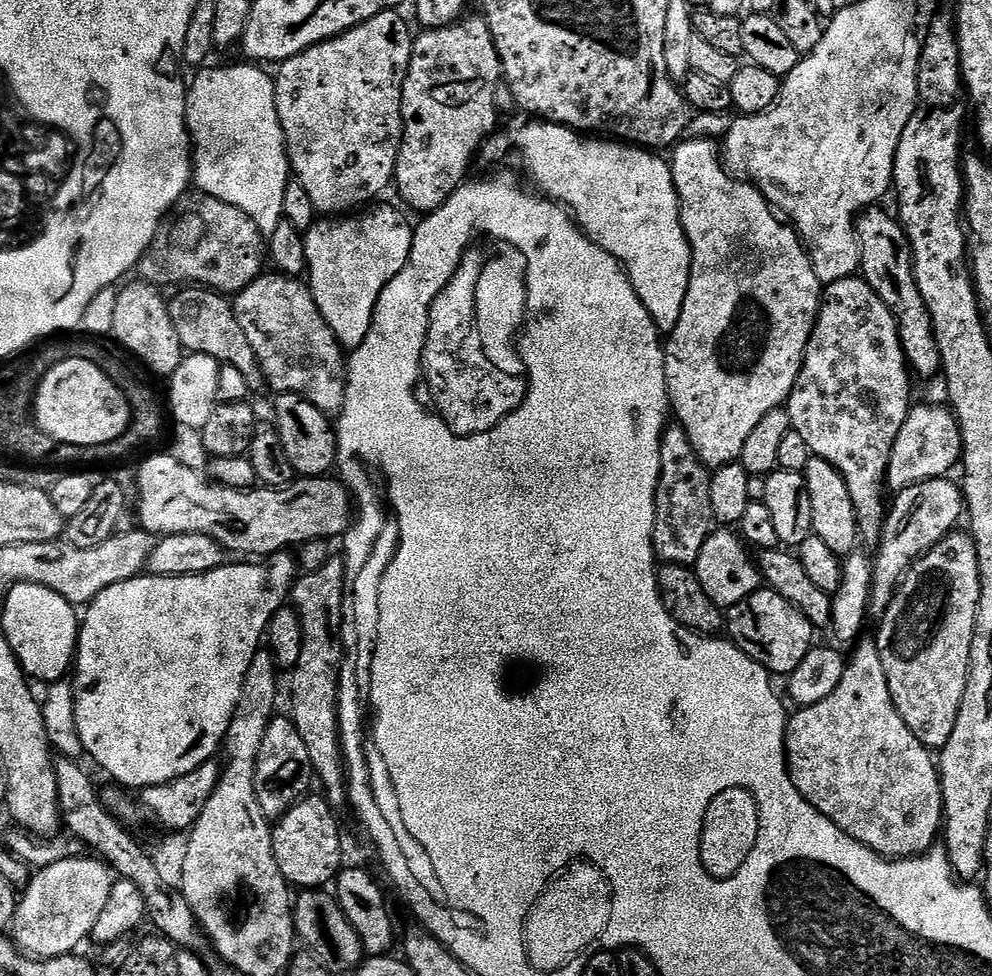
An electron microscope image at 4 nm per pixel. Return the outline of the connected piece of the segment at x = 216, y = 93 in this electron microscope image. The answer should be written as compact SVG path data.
M251 63L236 64L233 68L212 68L204 66L193 80L190 80L188 90L188 134L192 138L194 149L194 184L199 191L205 192L207 196L218 198L230 206L238 206L250 219L256 223L260 232L270 234L278 230L281 220L284 219L284 199L286 198L286 186L290 179L290 165L288 163L288 146L284 142L284 131L278 118L276 109L276 82L271 75L263 72L263 67L253 66Z

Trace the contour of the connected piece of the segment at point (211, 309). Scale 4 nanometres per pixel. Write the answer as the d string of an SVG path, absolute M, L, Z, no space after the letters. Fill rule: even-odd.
M184 286L177 292L180 293L171 297L168 309L174 322L174 330L178 334L178 342L185 353L209 356L220 365L234 366L234 370L239 370L246 377L249 389L264 388L265 374L245 331L236 320L233 301L227 295L203 286Z

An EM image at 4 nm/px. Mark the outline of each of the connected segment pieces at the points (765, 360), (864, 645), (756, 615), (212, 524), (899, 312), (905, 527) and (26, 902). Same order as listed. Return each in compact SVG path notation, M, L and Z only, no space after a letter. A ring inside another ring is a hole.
M688 138L677 143L671 153L673 156L670 156L674 186L680 199L682 226L688 243L692 245L693 274L686 294L686 302L682 306L682 314L667 341L664 358L671 411L674 413L675 419L676 416L680 419L677 420L679 427L686 430L690 444L694 446L700 461L707 464L709 469L712 470L721 468L723 464L737 463L742 454L742 446L746 443L747 436L754 430L754 426L758 426L758 422L762 422L762 418L766 418L766 414L770 414L770 410L787 405L788 396L794 390L800 378L800 371L804 365L804 355L807 353L812 332L816 329L816 319L820 313L822 299L822 285L812 265L812 260L808 257L808 249L804 241L800 239L800 233L792 227L791 223L785 222L777 215L766 197L758 191L756 185L749 184L743 178L737 178L729 171L722 159L721 145L720 148L718 145L720 144L715 139Z
M861 639L855 648L856 653L848 660L848 668L844 671L842 682L838 684L838 690L834 690L834 694L830 694L830 698L826 698L822 702L809 704L791 713L784 743L784 752L788 755L788 772L792 775L794 786L800 791L802 798L806 798L806 802L810 802L810 806L814 806L814 810L818 810L823 816L830 818L830 822L834 822L834 826L838 826L850 838L865 844L871 852L897 860L907 860L910 856L922 856L934 847L942 832L944 795L940 785L940 770L933 753L913 734L910 726L906 726L902 714L898 714L898 710L894 706L894 698L890 694L888 685L886 666L882 666L882 658L875 639Z
M771 590L758 591L746 603L735 604L727 609L726 620L726 632L731 643L763 664L772 674L791 674L798 670L802 658L806 658L806 654L814 647L814 629L810 621L793 604L786 602L786 598Z
M175 455L171 456L152 456L140 468L140 473L136 476L136 496L140 501L137 502L136 508L140 511L140 522L138 524L145 532L153 534L163 534L165 536L173 536L174 534L198 534L199 536L210 537L215 544L220 544L224 547L225 553L232 554L232 552L241 552L244 556L252 556L256 558L265 558L271 556L274 552L283 552L291 549L293 546L299 546L310 542L311 540L327 540L331 541L332 536L340 536L348 527L353 527L354 524L354 501L347 488L339 479L333 478L300 478L291 484L287 484L285 488L269 488L267 486L256 486L251 490L241 490L238 488L224 487L220 483L213 482L211 479L206 478L203 480L194 469L190 468L185 461L177 458Z
M879 205L867 208L857 217L856 233L860 244L861 275L874 289L887 309L894 314L899 326L900 341L913 373L917 377L932 378L941 373L941 352L933 334L932 320L928 317L925 300L918 290L913 272L912 247L899 221Z
M952 478L924 480L895 493L890 511L884 517L884 533L878 541L880 554L874 558L872 572L872 596L868 610L873 617L883 618L890 602L900 589L900 581L912 569L912 565L925 556L938 542L942 542L961 523L965 515L964 493L961 485Z
M65 858L39 869L31 877L24 896L19 897L11 931L17 948L25 956L54 960L73 955L79 949L76 947L91 937L102 910L106 910L114 883L112 869L99 858L72 859Z

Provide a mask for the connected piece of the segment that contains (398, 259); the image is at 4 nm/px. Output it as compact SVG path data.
M388 204L382 205L381 208L371 208L357 211L355 214L317 219L316 223L307 229L304 237L308 259L307 283L326 324L337 336L337 342L344 350L354 350L362 346L366 334L370 334L370 322L374 318L374 310L378 306L382 290L386 290L386 286L399 274L402 266L406 266L412 249L414 228L411 223L408 225L407 218Z

